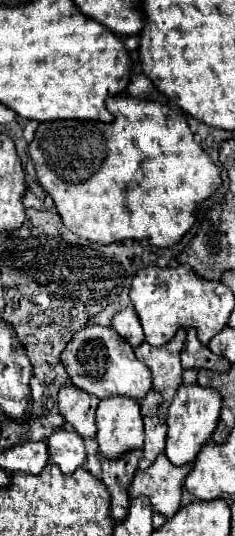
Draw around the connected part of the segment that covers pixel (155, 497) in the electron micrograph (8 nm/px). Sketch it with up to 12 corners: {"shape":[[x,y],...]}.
{"shape":[[160,453],[134,473],[128,493],[146,495],[154,511],[172,517],[180,507],[190,465]]}

